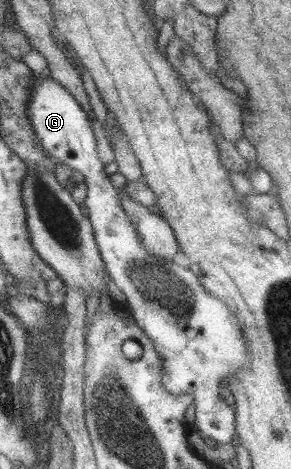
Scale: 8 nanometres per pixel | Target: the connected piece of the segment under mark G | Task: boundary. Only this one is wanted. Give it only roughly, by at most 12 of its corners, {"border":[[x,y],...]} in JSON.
{"border":[[32,74],[26,118],[85,178],[95,246],[194,426],[235,443],[221,380],[245,366],[236,316],[150,254],[86,112]]}

